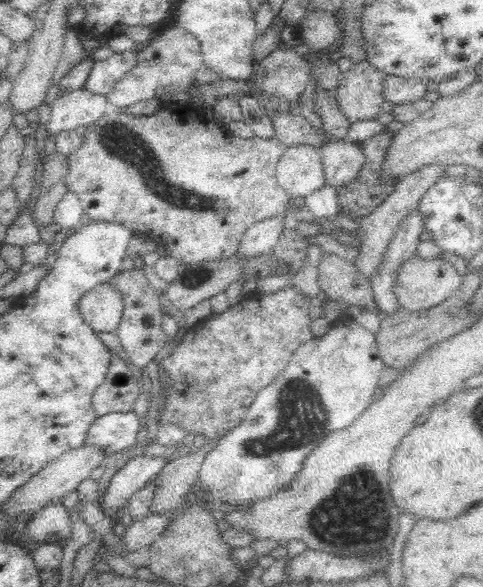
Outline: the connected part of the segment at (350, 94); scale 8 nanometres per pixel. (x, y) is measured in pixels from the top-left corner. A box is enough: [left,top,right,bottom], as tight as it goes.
[337,61,387,123]

